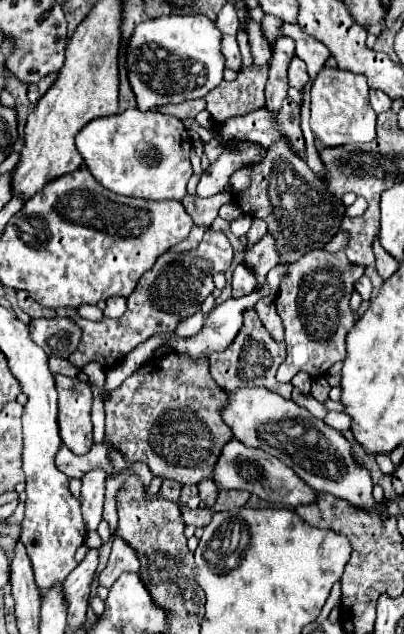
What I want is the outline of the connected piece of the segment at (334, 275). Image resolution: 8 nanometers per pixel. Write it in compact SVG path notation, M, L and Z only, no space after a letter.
M313 249L287 267L275 301L277 313L283 319L287 343L287 357L277 369L277 379L281 383L289 383L299 371L305 371L311 377L321 377L333 363L343 361L345 335L355 325L355 315L349 309L349 297L363 271L363 265L347 261L345 251L329 253L325 249Z

